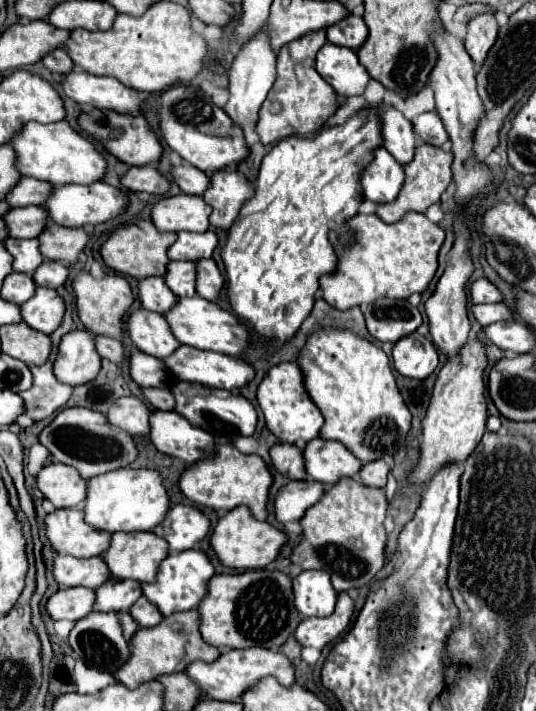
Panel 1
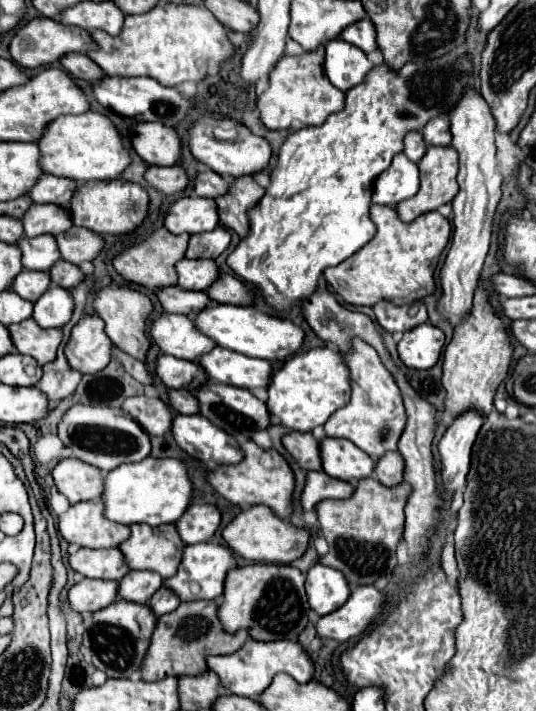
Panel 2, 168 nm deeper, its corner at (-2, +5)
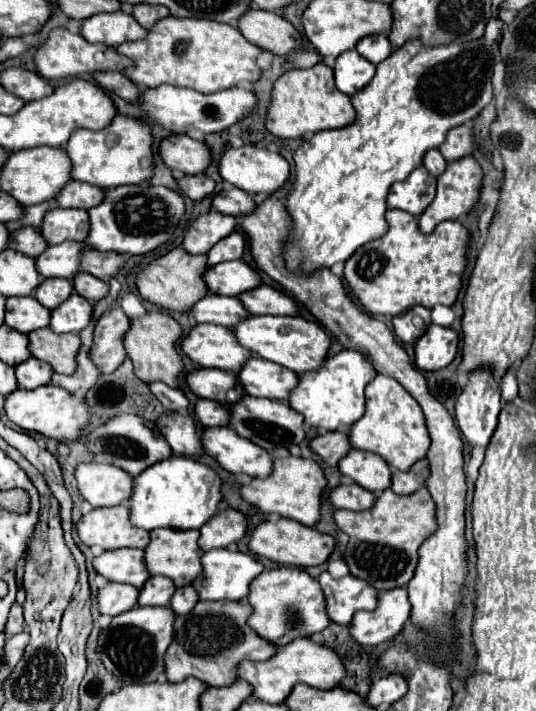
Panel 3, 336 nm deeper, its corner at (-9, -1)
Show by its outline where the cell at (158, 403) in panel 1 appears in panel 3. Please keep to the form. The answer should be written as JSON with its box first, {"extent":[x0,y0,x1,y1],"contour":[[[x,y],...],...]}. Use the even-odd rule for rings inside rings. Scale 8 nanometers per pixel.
{"extent":[195,400,229,428],"contour":[[[197,400],[195,418],[205,428],[207,426],[225,426],[225,422],[229,420],[229,410],[217,402],[211,402],[211,400]]]}

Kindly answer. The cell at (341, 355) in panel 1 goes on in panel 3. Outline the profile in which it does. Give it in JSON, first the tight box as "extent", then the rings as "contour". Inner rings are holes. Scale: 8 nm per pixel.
{"extent":[349,374,429,470],"contour":[[[377,374],[365,388],[365,414],[349,428],[349,442],[357,450],[379,454],[391,468],[409,470],[417,460],[425,458],[429,448],[429,434],[425,428],[421,406],[409,396],[409,392],[391,376]]]}

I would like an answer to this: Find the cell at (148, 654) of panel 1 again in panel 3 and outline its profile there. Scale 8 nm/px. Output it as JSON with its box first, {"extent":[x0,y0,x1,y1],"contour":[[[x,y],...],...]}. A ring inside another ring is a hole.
{"extent":[165,602,277,686],"contour":[[[199,602],[189,614],[175,618],[175,634],[169,652],[165,654],[165,676],[169,682],[183,682],[189,676],[205,682],[207,686],[229,686],[237,680],[235,668],[241,660],[267,660],[275,654],[277,646],[269,644],[261,636],[257,636],[247,626],[247,616],[251,614],[251,606],[247,602]]]}

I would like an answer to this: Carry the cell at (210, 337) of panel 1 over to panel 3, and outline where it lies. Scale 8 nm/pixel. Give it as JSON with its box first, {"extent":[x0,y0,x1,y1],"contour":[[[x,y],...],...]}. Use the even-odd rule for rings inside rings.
{"extent":[231,316,331,374],"contour":[[[247,316],[231,330],[237,342],[253,356],[281,364],[297,374],[309,372],[313,368],[317,370],[327,358],[331,346],[331,336],[317,322],[309,322],[301,316]]]}

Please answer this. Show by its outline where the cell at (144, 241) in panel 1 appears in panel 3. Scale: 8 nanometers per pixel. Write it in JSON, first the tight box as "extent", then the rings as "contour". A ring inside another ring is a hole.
{"extent":[135,248,207,312],"contour":[[[173,248],[165,256],[161,256],[161,258],[149,262],[147,266],[143,266],[135,274],[137,290],[145,300],[149,300],[149,302],[153,302],[153,304],[157,304],[161,308],[185,312],[197,300],[201,300],[207,294],[207,288],[205,288],[205,284],[201,280],[203,270],[207,268],[205,260],[207,260],[205,256],[193,256],[193,254],[185,252],[183,248]]]}

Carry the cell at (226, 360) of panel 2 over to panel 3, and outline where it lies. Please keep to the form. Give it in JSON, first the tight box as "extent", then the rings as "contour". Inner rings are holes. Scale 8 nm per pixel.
{"extent":[235,358,297,400],"contour":[[[249,358],[245,366],[235,374],[237,384],[245,388],[249,396],[287,400],[289,392],[297,384],[297,374],[289,372],[289,368],[281,368],[279,364],[269,364],[269,360]]]}

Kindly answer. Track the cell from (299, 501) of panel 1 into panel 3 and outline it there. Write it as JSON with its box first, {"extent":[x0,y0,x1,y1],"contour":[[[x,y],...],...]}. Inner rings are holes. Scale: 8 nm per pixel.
{"extent":[327,484,375,510],"contour":[[[339,484],[327,494],[329,504],[337,508],[347,508],[347,510],[367,510],[375,502],[375,494],[359,488],[357,484]]]}

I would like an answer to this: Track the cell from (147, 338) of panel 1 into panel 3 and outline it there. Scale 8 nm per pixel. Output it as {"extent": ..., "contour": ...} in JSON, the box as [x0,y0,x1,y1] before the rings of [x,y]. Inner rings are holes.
{"extent":[181,324,249,372],"contour":[[[197,324],[187,336],[181,338],[181,350],[185,356],[203,366],[237,372],[245,360],[249,360],[247,348],[237,344],[233,332],[225,326]]]}

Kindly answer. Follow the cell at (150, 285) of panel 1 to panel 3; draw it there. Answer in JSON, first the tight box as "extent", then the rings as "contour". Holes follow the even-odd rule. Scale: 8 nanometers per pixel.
{"extent":[189,294,249,328],"contour":[[[207,294],[203,296],[191,310],[189,314],[195,318],[195,322],[205,322],[205,324],[219,324],[225,328],[235,326],[243,318],[249,316],[245,312],[243,304],[237,298],[229,296],[217,296],[217,294]]]}

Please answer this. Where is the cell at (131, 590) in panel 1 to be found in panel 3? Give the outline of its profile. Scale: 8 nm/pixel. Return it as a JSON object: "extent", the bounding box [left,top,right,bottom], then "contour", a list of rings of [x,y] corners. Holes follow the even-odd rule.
{"extent":[139,576,175,606],"contour":[[[151,576],[139,590],[139,606],[167,606],[175,586],[165,576]]]}

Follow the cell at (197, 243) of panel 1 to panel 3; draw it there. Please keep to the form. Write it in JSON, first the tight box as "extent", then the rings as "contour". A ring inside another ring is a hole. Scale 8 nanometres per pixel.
{"extent":[207,232,245,266],"contour":[[[233,232],[231,236],[219,240],[209,252],[207,252],[207,266],[215,266],[225,260],[239,260],[245,248],[245,236],[241,232]]]}

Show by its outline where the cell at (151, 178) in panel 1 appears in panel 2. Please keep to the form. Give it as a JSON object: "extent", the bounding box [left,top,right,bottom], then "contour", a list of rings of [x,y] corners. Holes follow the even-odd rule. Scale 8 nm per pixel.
{"extent":[146,166,188,194],"contour":[[[150,166],[146,172],[146,180],[150,186],[154,186],[164,194],[178,194],[188,186],[188,174],[182,166],[170,166],[170,168]]]}

